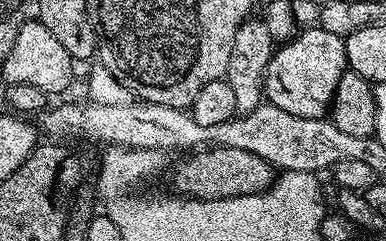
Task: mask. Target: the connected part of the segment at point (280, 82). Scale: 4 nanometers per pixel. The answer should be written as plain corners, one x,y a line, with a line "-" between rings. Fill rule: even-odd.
311,25
307,31
299,30
293,39
285,40
268,61
266,76
262,78
265,102
296,117
323,118
334,102
336,85
347,69
345,38

